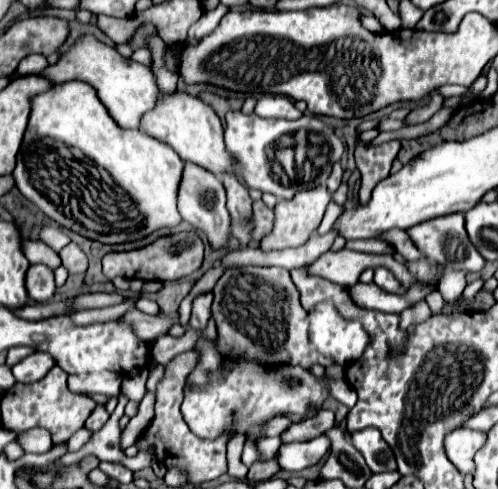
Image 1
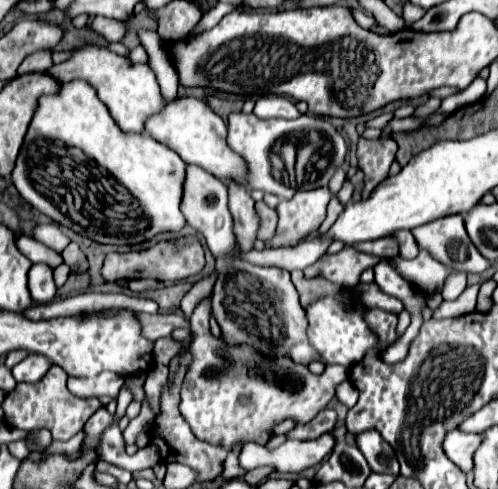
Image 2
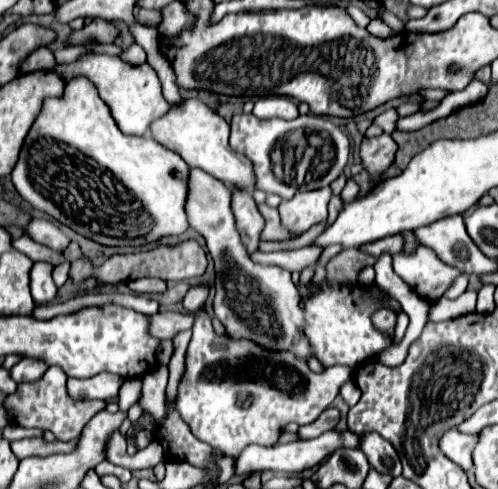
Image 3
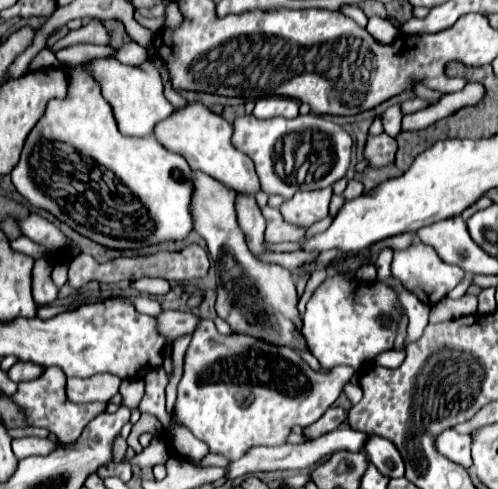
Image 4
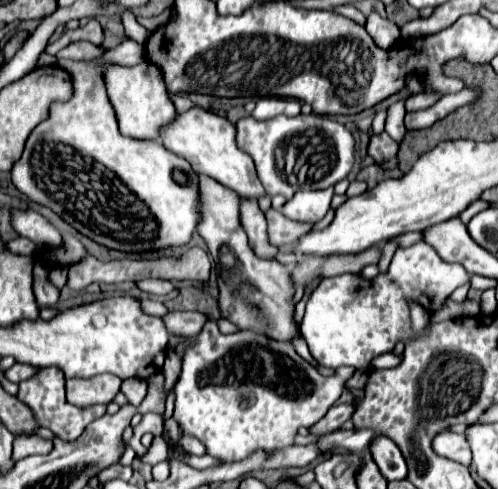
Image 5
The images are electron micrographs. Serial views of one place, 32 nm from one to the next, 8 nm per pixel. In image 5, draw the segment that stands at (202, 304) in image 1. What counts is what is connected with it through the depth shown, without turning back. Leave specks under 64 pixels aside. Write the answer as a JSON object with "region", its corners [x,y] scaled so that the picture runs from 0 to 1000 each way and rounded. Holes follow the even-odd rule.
{"region":[[[414,658],[406,679],[394,687],[394,703],[373,716],[365,765],[349,789],[349,859],[369,892],[398,896],[414,912],[414,928],[438,937],[446,949],[482,945],[518,920],[546,928],[554,920],[590,912],[598,875],[622,875],[635,867],[663,830],[683,814],[691,777],[699,777],[715,753],[691,748],[675,757],[675,769],[651,773],[639,757],[594,724],[582,699],[550,695],[530,679],[482,675],[474,683],[446,683],[434,658]]]}

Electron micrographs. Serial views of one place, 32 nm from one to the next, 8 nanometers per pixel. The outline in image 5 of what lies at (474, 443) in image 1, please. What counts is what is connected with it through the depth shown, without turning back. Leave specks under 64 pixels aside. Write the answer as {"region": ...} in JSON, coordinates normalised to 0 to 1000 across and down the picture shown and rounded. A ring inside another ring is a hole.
{"region":[[[884,883],[867,900],[867,920],[880,933],[892,933],[892,937],[904,937],[904,941],[916,941],[916,945],[928,945],[928,949],[944,953],[948,928],[944,928],[944,916],[940,916],[940,904],[936,904],[932,888]]]}

